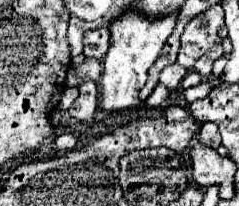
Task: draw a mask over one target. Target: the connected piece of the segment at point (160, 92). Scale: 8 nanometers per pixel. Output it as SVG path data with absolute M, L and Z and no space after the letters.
M158 83L156 89L152 91L152 95L146 99L146 105L148 105L148 107L160 107L160 105L164 105L164 101L166 101L168 97L170 97L170 89L168 89L166 85Z

